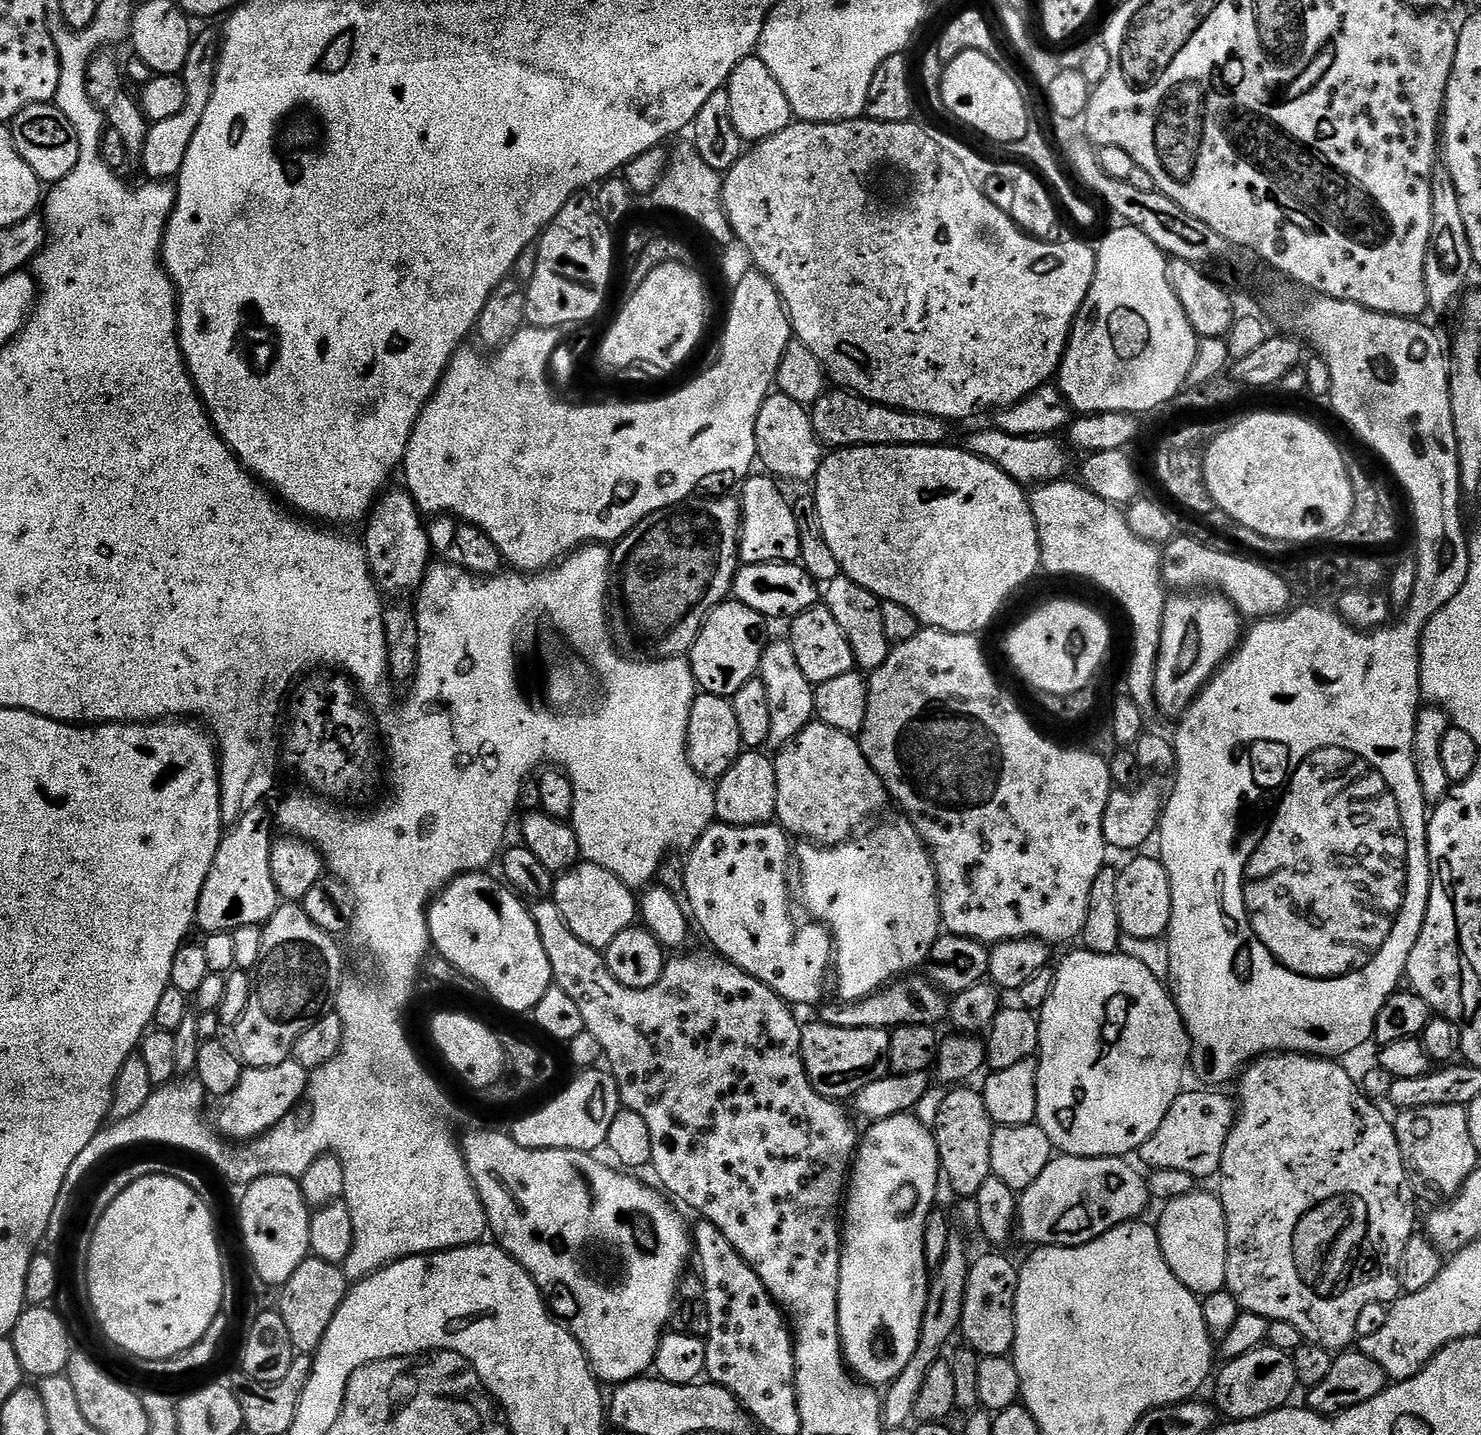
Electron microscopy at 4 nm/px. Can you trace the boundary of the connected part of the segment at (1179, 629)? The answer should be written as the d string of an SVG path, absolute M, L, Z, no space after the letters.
M1180 594L1177 600L1169 599L1164 606L1164 621L1160 635L1160 657L1156 659L1156 694L1159 707L1173 718L1187 712L1196 695L1207 686L1209 680L1220 671L1224 661L1240 647L1242 617L1236 607L1219 594Z

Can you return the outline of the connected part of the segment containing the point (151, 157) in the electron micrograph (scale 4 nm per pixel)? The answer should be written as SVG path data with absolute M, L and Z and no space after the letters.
M204 32L193 39L190 54L186 54L186 62L182 79L184 81L184 105L174 118L157 120L146 134L145 148L142 150L139 163L149 181L168 182L179 176L182 162L186 158L186 150L190 150L190 138L194 138L194 130L198 130L198 122L202 122L202 114L206 114L206 106L210 106L210 94L214 94L216 66L220 59L218 36L212 32Z

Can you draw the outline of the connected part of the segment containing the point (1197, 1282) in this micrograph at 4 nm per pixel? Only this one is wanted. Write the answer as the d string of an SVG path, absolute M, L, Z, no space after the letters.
M1194 1190L1190 1194L1178 1197L1177 1200L1169 1200L1163 1205L1164 1213L1160 1216L1158 1231L1160 1233L1160 1245L1162 1254L1174 1270L1178 1282L1186 1286L1191 1292L1203 1298L1215 1292L1225 1291L1226 1288L1226 1258L1228 1257L1228 1231L1226 1230L1226 1218L1224 1207L1220 1205L1219 1195Z

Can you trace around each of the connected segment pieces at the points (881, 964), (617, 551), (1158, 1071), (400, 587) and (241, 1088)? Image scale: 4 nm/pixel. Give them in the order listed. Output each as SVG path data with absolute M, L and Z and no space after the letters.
M907 815L876 824L865 836L853 835L842 844L801 843L794 860L800 863L800 892L813 921L827 926L834 941L834 980L840 1000L861 1000L897 978L915 973L927 961L932 943L942 932L940 885L932 854Z
M735 495L724 496L721 500L696 500L689 499L673 508L664 508L653 516L648 516L634 530L630 530L621 539L615 541L612 553L612 570L608 573L608 595L606 597L606 612L610 617L610 635L613 645L621 653L640 660L669 660L675 656L683 657L691 653L694 642L702 630L704 620L712 613L713 608L723 604L729 599L732 583L736 577L736 570L740 564L740 502Z
M1087 950L1072 952L1056 968L1056 981L1050 990L1050 998L1046 998L1044 1005L1038 1010L1040 1021L1040 1047L1036 1060L1036 1085L1038 1086L1038 1110L1035 1123L1050 1138L1053 1149L1057 1153L1066 1156L1085 1156L1086 1158L1102 1158L1103 1156L1115 1156L1128 1158L1139 1153L1140 1147L1162 1126L1162 1118L1174 1106L1174 1102L1180 1097L1184 1084L1184 1071L1190 1068L1192 1055L1192 1040L1188 1037L1188 1031L1184 1025L1182 1014L1178 1010L1175 999L1166 987L1165 981L1154 978L1142 962L1123 954L1111 952L1110 954L1098 954Z
M403 487L394 488L377 499L366 520L368 529L362 535L364 553L368 555L368 569L384 594L412 592L423 580L425 583L430 572L428 555L432 552L428 532L424 529L425 517L417 508L414 498Z
M294 1059L282 1062L278 1066L245 1067L238 1086L223 1101L219 1135L232 1142L251 1142L256 1137L263 1136L269 1128L282 1122L286 1114L295 1110L297 1104L304 1098L309 1079L309 1069L298 1066L298 1062Z

